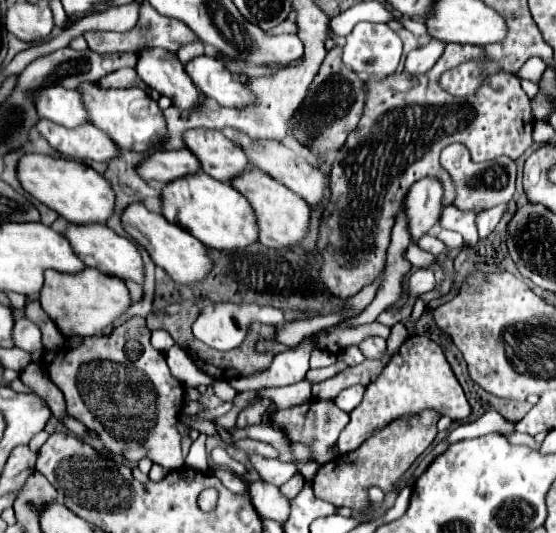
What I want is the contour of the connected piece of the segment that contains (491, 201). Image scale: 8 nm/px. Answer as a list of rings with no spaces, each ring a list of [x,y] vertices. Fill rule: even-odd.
[[[447,145],[441,153],[441,165],[451,173],[455,185],[457,185],[457,197],[453,205],[459,209],[475,209],[483,211],[489,207],[495,207],[499,203],[509,203],[513,193],[515,193],[515,175],[517,175],[517,165],[509,157],[499,157],[493,161],[485,163],[473,163],[469,159],[469,151],[465,145]]]

